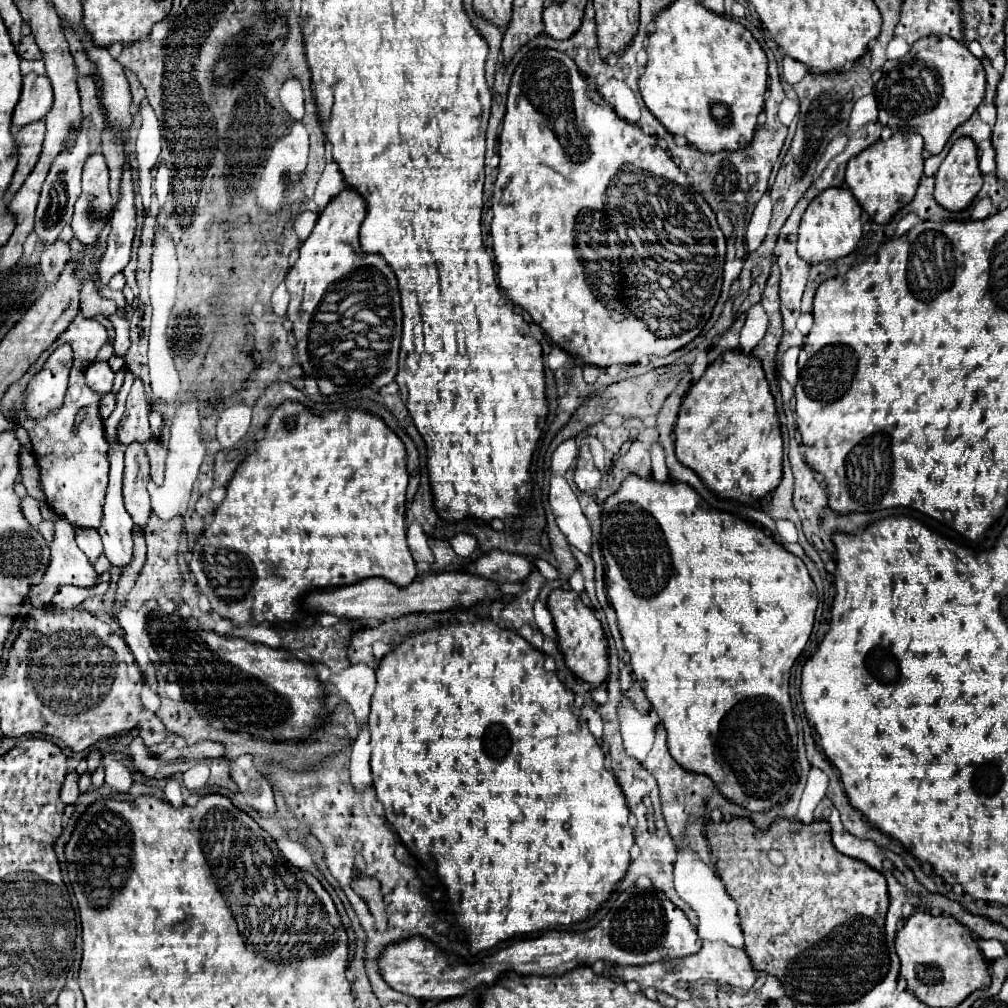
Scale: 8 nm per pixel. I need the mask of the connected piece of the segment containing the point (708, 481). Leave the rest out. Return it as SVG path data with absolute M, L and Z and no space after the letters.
M727 351L691 385L675 427L675 453L719 499L755 505L773 493L783 477L783 439L773 395L755 357Z

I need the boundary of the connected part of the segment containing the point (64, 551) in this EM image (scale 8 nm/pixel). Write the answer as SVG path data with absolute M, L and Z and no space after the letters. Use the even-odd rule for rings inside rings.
M59 517L55 521L55 539L51 543L51 565L47 567L47 573L45 573L41 585L31 587L29 605L33 605L33 607L49 605L49 601L51 601L51 597L59 585L75 585L75 587L91 589L97 583L99 583L99 573L95 571L95 565L87 559L87 555L75 543L75 527Z

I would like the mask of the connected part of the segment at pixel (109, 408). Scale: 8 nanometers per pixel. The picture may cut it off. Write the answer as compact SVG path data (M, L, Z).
M111 392L104 395L100 401L100 416L105 421L113 412L116 406L116 395Z

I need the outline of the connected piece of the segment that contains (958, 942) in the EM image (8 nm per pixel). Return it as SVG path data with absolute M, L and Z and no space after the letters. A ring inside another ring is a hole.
M929 913L911 915L899 929L895 949L901 959L901 977L915 997L929 1007L957 1007L977 989L989 989L989 965L977 947L977 941L953 917L933 917Z

